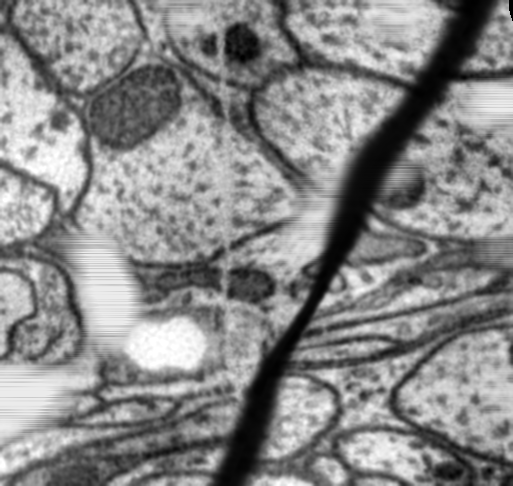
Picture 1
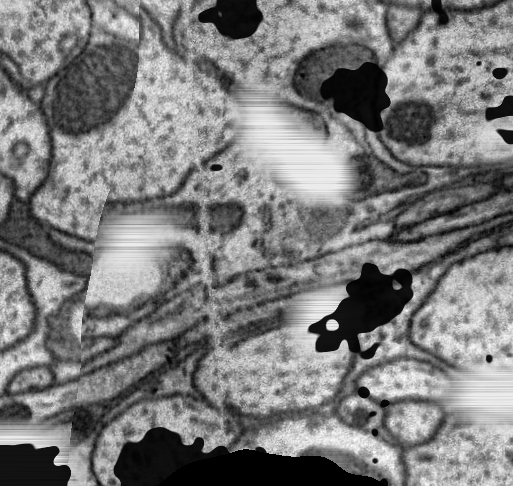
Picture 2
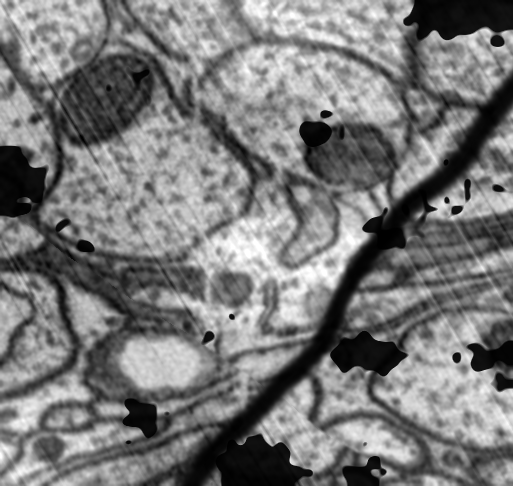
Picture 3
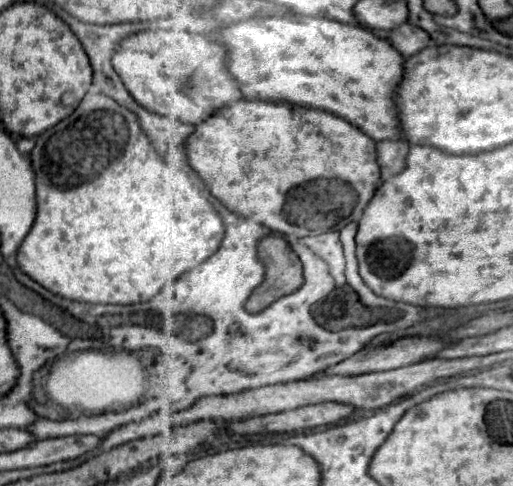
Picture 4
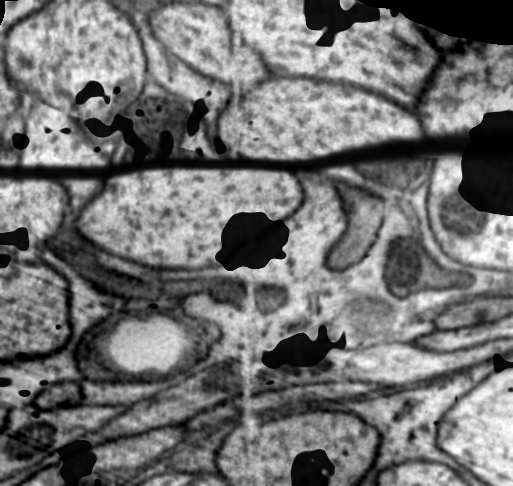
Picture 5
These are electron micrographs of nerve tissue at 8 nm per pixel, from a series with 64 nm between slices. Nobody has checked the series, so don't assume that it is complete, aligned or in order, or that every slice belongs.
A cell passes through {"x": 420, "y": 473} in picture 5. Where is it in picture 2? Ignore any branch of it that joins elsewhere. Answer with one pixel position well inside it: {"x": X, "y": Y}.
{"x": 403, "y": 379}

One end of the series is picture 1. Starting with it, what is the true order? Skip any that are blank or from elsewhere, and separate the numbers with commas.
1, 4, 3, 2, 5

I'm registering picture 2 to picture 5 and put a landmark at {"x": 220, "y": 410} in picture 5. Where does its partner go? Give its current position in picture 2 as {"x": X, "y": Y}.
{"x": 186, "y": 334}

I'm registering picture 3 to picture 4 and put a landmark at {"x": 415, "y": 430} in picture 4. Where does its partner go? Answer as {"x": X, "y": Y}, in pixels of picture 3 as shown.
{"x": 421, "y": 350}

